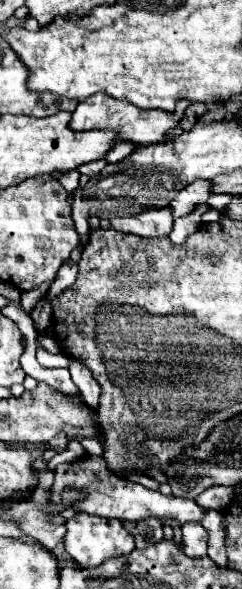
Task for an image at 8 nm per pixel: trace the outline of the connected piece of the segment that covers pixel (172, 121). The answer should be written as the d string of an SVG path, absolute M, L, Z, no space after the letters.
M99 92L97 96L91 96L89 100L83 100L77 104L75 112L71 114L71 128L75 132L85 132L85 130L117 130L119 132L119 140L121 142L131 142L135 146L145 146L151 142L161 142L165 140L165 132L173 126L179 124L185 108L189 106L187 100L183 100L181 104L177 104L175 112L167 112L167 110L143 110L143 108L135 108L133 104L129 104L127 100L115 100L113 96Z

